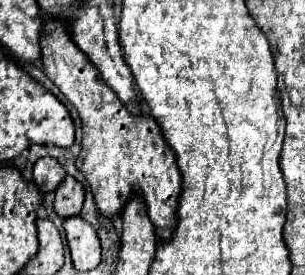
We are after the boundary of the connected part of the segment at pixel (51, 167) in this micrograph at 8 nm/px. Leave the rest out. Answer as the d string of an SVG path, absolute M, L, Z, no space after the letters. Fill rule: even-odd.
M45 156L45 158L39 158L35 168L33 168L33 180L39 188L39 192L47 194L47 192L53 192L65 178L65 168L51 156Z

